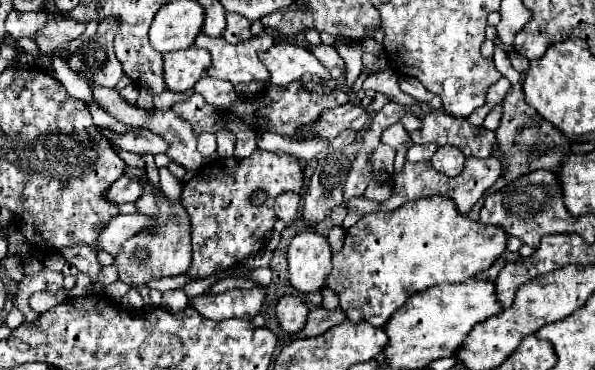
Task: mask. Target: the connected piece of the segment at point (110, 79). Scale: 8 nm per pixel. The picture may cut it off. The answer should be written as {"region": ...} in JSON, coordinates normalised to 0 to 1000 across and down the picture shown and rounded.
{"region":[[[168,59],[161,97],[118,146],[111,162],[114,178],[124,195],[151,211],[161,232],[192,238],[205,211],[205,173],[198,168],[188,130],[192,86],[192,59]]]}

